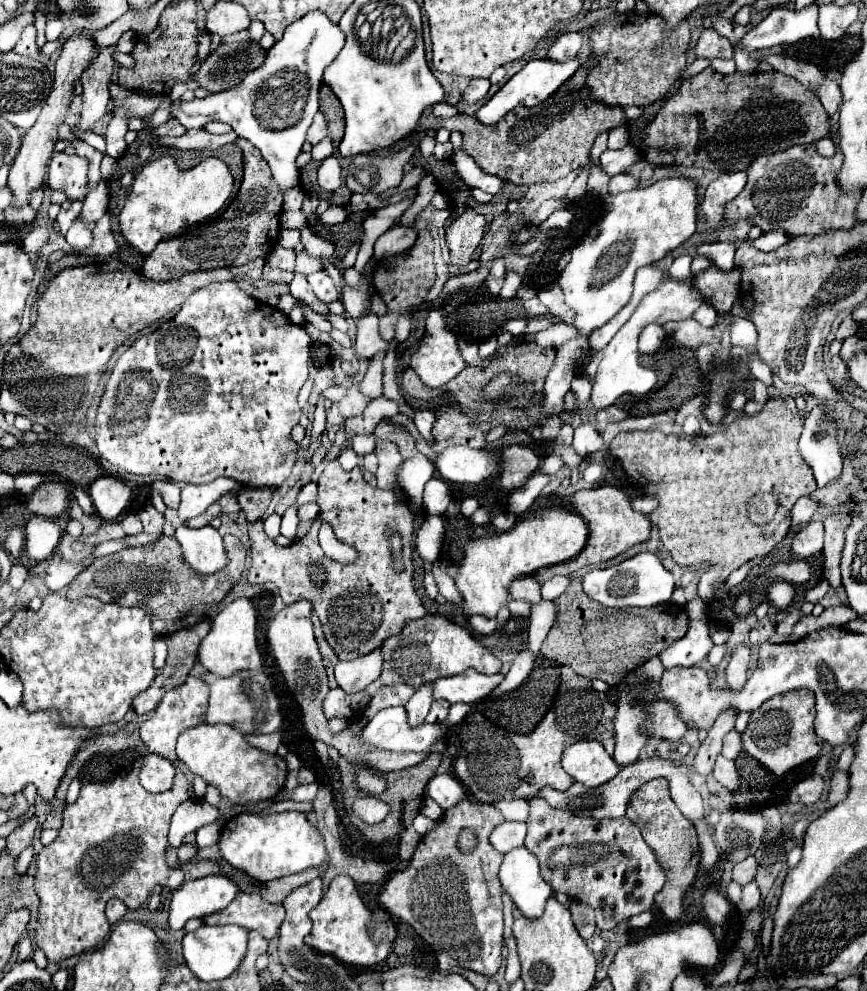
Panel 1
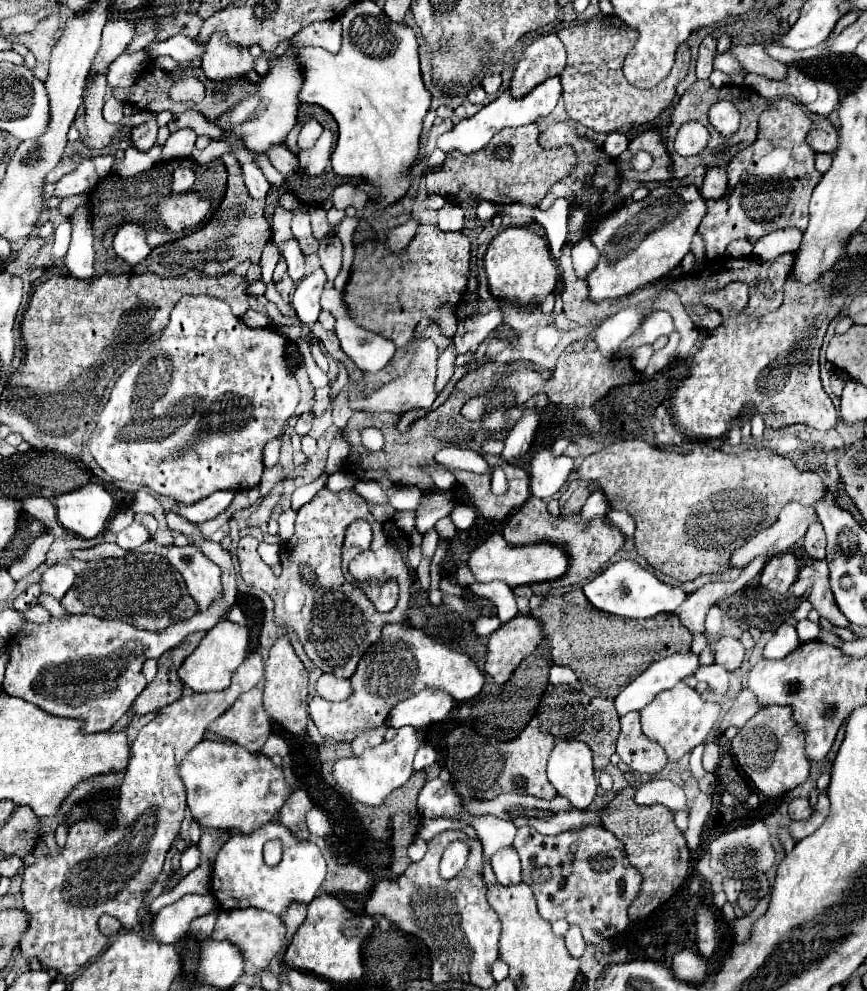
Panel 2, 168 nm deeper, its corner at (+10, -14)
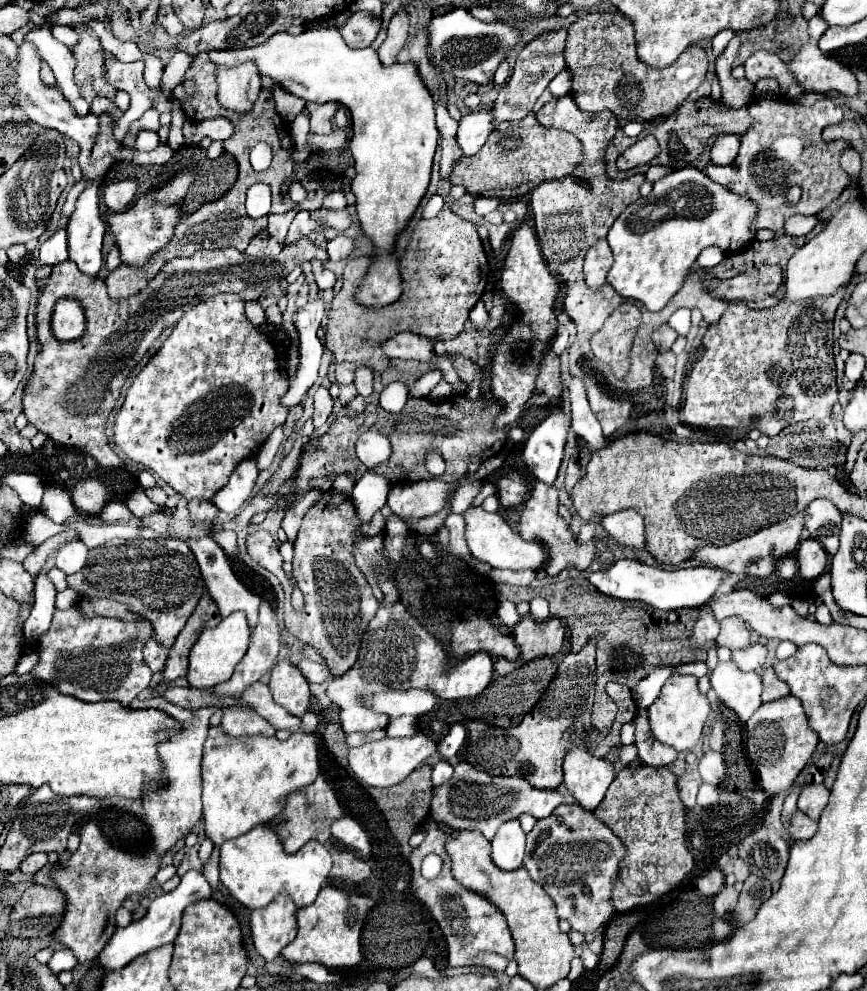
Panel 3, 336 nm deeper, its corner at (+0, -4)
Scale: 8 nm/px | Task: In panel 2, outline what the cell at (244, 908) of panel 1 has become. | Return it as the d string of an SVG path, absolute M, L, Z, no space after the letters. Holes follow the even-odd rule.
M236 908L236 910L220 910L212 932L212 940L230 940L238 944L246 960L246 972L254 974L258 970L264 970L270 964L270 960L280 952L284 932L286 932L286 926L276 914L258 910L258 908Z

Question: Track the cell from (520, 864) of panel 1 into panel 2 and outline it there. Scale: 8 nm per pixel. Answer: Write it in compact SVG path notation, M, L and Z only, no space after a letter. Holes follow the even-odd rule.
M504 848L504 850L496 852L496 856L492 856L490 864L502 886L520 884L520 860L518 860L518 854L514 852L514 848Z

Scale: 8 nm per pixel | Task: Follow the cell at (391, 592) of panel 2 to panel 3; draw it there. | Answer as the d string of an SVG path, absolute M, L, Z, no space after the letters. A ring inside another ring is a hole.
M383 537L362 538L356 542L356 566L364 572L366 580L374 591L374 596L380 600L380 610L366 626L366 632L360 642L356 664L340 678L334 678L328 686L328 698L340 706L340 722L344 732L370 732L384 728L389 723L386 714L376 713L362 704L362 696L370 696L376 692L386 690L406 690L406 688L420 688L432 690L438 698L444 700L460 700L460 698L474 698L478 696L492 680L494 668L492 658L486 652L478 652L466 656L462 660L452 662L452 658L444 652L444 648L436 642L436 638L418 624L414 616L400 604L382 604L384 594L380 591L377 579L372 571L372 562L378 560L386 565L382 557Z

